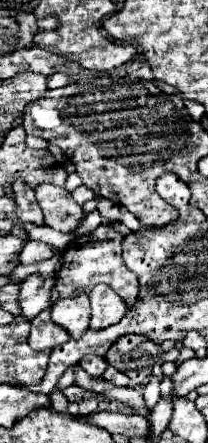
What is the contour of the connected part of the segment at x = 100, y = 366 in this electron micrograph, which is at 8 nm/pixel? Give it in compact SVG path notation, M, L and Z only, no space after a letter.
M88 355L88 357L84 357L84 359L80 361L80 365L82 365L90 375L94 375L94 377L100 377L100 375L106 371L106 367L108 367L106 359L104 359L104 357L98 357L98 355Z

